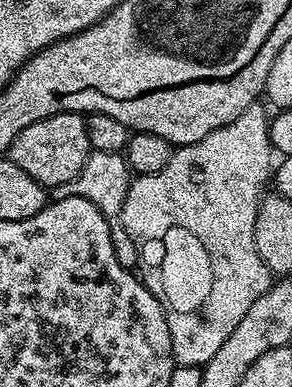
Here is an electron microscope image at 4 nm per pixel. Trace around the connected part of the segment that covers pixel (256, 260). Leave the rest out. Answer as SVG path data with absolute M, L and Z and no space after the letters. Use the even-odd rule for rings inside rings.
M256 103L245 107L233 123L225 123L225 127L217 127L217 131L209 131L205 139L197 139L197 143L178 146L172 152L169 163L161 167L161 171L153 171L153 175L138 175L131 181L128 187L128 195L125 196L123 210L120 213L119 221L122 226L132 237L133 243L136 244L138 259L137 273L149 292L163 304L163 310L169 323L169 335L173 343L173 355L176 362L182 365L196 365L202 367L206 365L213 355L221 348L221 343L233 335L233 330L237 323L241 323L241 318L245 316L245 311L265 295L267 288L273 283L272 273L265 267L261 255L257 255L257 243L253 243L253 231L257 227L257 213L259 206L265 196L265 190L268 188L269 178L273 173L273 150L271 147L271 136L269 135L269 113L262 109L262 104Z

